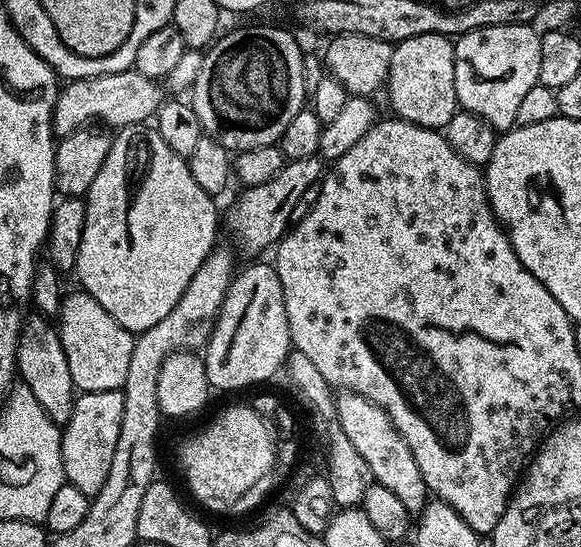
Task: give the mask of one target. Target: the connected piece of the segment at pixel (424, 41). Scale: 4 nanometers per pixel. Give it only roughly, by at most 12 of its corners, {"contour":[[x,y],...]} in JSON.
{"contour":[[455,43],[392,48],[385,94],[400,121],[442,130],[457,112]]}

